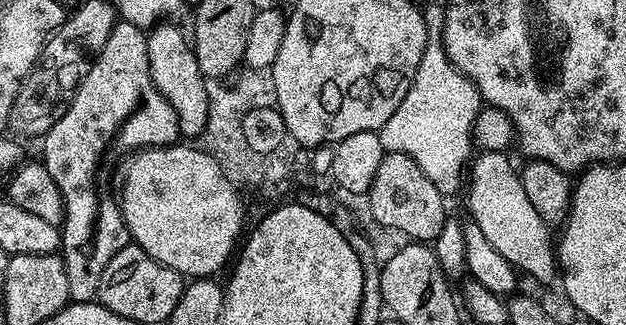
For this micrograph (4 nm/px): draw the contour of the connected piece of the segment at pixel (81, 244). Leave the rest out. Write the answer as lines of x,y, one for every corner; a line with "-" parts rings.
119,22
115,24
112,34
108,34
108,42
100,50
100,54
93,57
92,63
96,70
92,78
88,78
88,84
82,84
77,94
72,98
68,110
41,137
42,156
40,163
52,174
52,182
62,195
66,216
60,225
62,233
62,246
60,255
64,262
64,270
68,274
68,294
71,301
76,304
91,303
97,297
100,278
104,274
104,266
124,250
124,246
131,243
130,231
121,214
114,216
98,216
98,200
94,190
94,175
98,172
98,163
106,152
109,144
114,144
116,137
110,132
86,132
86,122
94,114
92,94
88,98
86,90
92,88
94,82
94,94
102,96
102,84
106,82
106,76
110,76
108,82
118,82
118,74
124,72
124,66
148,66
148,46
146,45
147,33
134,24

